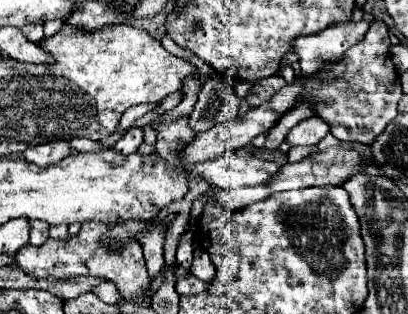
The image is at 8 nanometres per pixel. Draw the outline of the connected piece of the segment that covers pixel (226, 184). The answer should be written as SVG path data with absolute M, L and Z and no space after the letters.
M234 152L226 156L218 156L218 160L210 160L206 164L198 164L198 168L186 168L198 172L212 186L222 190L236 190L244 186L260 186L268 184L280 170L280 164L260 158L238 158Z

